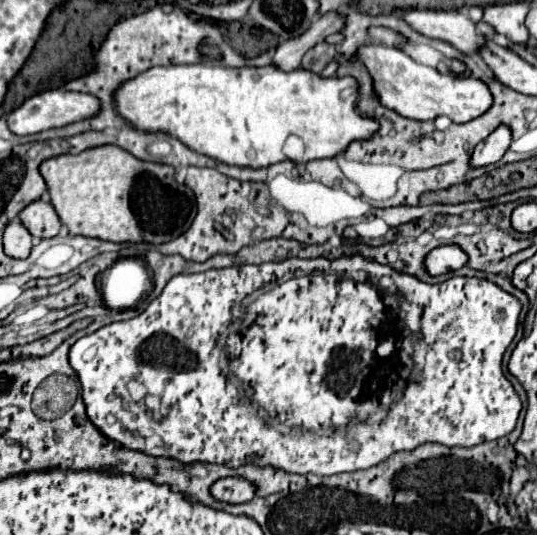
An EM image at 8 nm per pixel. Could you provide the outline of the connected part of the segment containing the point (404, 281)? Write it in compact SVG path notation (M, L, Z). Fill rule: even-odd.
M353 254L353 256L345 256L345 258L337 258L337 260L327 260L327 258L311 258L311 260L301 260L301 258L289 258L285 262L267 262L267 264L245 264L245 266L231 266L231 268L213 268L207 272L199 272L199 274L177 274L173 276L167 286L163 288L163 292L135 318L131 320L123 320L123 322L113 322L109 326L99 328L93 334L87 334L83 338L79 338L71 348L69 348L69 364L71 368L77 372L77 378L81 382L81 398L87 410L87 418L93 422L93 426L109 440L119 442L123 448L129 450L137 450L149 456L165 456L165 458L175 458L179 462L191 464L191 462L213 462L213 464L223 464L229 468L239 468L243 464L255 464L255 466L273 466L277 470L289 472L289 474L321 474L321 476L331 476L331 474L339 474L339 472L353 472L353 470L361 470L361 468L371 468L377 466L381 462L385 462L391 454L401 452L401 450L415 450L421 444L427 442L439 442L445 446L477 446L485 440L497 440L501 436L507 436L513 428L515 422L519 418L521 412L521 400L517 396L517 392L513 390L511 382L505 378L503 368L501 368L501 360L503 354L507 350L507 346L511 344L511 340L515 338L517 332L517 324L519 324L519 312L521 312L521 302L511 296L509 292L505 292L503 288L499 288L497 284L485 280L485 278L467 278L467 276L453 276L441 284L425 284L419 278L413 278L411 274L401 273L389 266L383 266L379 262L369 262L369 258L361 258L361 254ZM383 276L391 276L396 286L398 296L408 303L417 303L423 306L421 315L422 335L421 339L427 342L428 352L426 355L426 363L421 371L418 371L422 378L421 382L413 382L413 370L415 370L415 362L413 362L413 332L409 330L409 338L407 338L407 328L405 324L401 326L401 346L397 346L395 350L385 350L385 358L381 358L377 354L377 346L387 340L387 330L391 326L387 326L391 322L391 310L385 306L383 294L379 292L377 284ZM277 280L275 288L269 292L263 292L257 296L255 302L245 304L243 306L243 318L237 324L237 338L229 348L229 362L231 362L231 376L239 378L243 384L249 386L249 392L253 392L253 396L249 398L249 404L239 406L239 392L237 386L231 382L221 382L223 374L217 366L219 362L219 352L215 348L215 340L221 332L221 324L233 322L231 320L231 308L235 304L239 304L247 294L251 294L253 290L267 286L269 282ZM129 380L137 380L143 382L149 394L157 394L161 398L161 408L163 408L163 418L161 422L155 422L151 416L151 410L147 410L145 406L133 404L129 398L129 392L125 390L125 384ZM351 400L355 400L357 404L357 412L365 410L365 404L371 406L369 414L377 414L379 418L385 418L385 410L389 410L387 418L379 424L363 424L357 422L353 428L345 430L347 422L349 422L349 410L351 410ZM285 426L289 428L289 434L281 434L277 428ZM151 436L159 436L161 442L159 444L145 444L145 440L149 440Z

